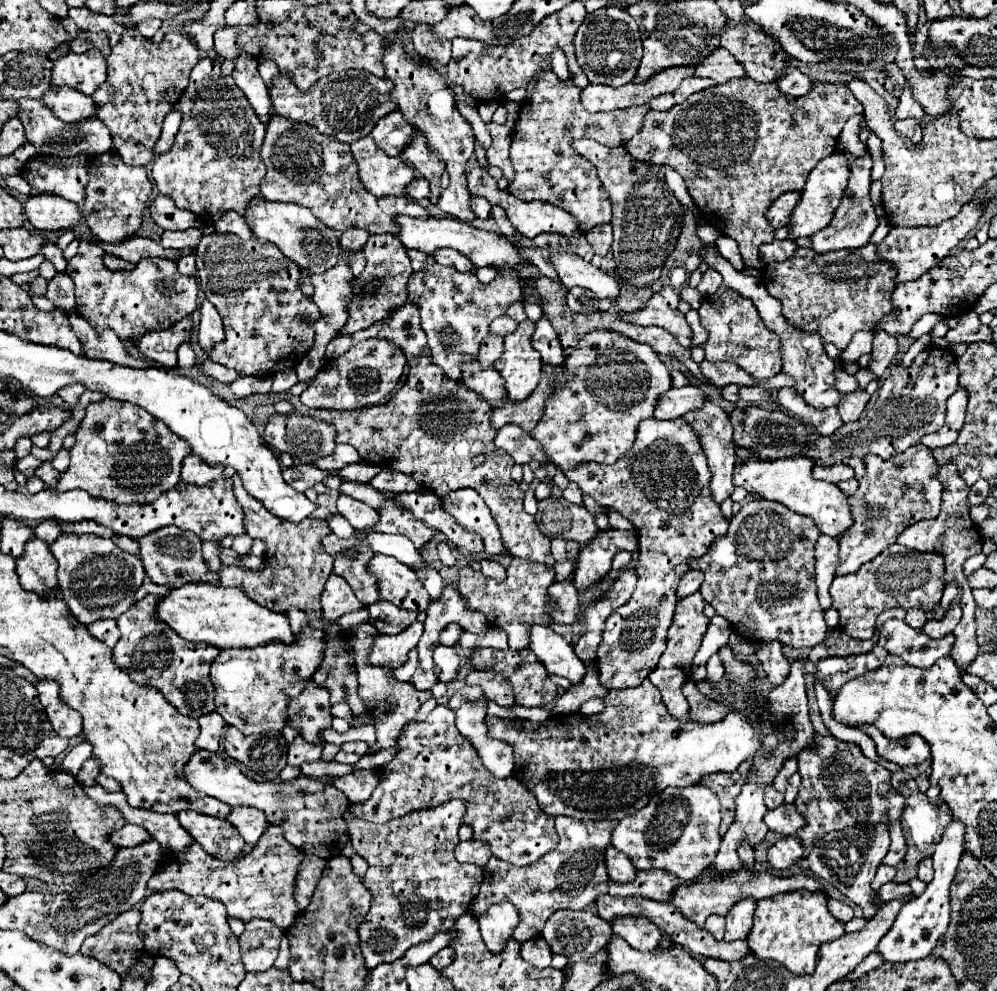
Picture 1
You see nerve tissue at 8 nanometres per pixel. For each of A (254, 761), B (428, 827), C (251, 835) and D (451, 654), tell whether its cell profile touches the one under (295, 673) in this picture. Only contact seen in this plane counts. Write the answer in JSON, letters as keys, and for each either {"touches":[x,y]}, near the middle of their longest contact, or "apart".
{"A":{"touches":[254,732]},"B":"apart","C":"apart","D":"apart"}

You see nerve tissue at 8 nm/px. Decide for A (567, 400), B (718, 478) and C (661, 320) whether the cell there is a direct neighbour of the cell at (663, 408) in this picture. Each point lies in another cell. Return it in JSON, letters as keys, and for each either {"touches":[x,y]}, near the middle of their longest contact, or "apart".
{"A":{"touches":[657,399]},"B":{"touches":[695,408]},"C":"apart"}

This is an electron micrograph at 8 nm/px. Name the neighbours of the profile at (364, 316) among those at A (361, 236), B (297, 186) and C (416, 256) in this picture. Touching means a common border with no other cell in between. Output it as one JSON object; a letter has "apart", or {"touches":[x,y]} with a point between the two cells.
{"A":{"touches":[366,242]},"B":{"touches":[384,233]},"C":{"touches":[409,260]}}

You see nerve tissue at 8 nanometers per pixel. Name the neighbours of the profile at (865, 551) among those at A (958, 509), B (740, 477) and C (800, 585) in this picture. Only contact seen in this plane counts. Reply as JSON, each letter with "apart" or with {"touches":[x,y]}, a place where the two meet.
{"A":{"touches":[940,505]},"B":{"touches":[851,516]},"C":"apart"}

